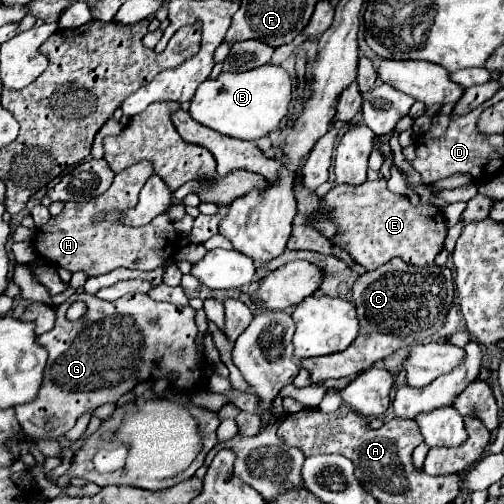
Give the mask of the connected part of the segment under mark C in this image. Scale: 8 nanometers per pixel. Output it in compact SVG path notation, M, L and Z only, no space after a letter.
M393 258L377 270L359 276L353 286L353 302L361 322L361 330L355 342L339 354L301 360L301 368L309 372L311 382L343 376L355 378L363 370L371 368L373 362L389 356L391 352L407 348L411 342L423 342L425 338L437 334L445 324L445 316L453 304L453 298L455 284L449 268L407 266L401 258Z

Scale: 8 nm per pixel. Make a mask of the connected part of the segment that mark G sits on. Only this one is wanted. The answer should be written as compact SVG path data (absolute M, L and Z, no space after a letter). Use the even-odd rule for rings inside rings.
M85 292L73 294L57 306L53 330L37 338L49 358L37 396L27 404L15 406L23 432L35 440L65 436L81 414L93 412L105 402L117 402L125 392L149 378L169 378L179 388L205 384L195 334L197 326L191 306L157 302L149 294L131 292L113 302ZM75 300L83 300L89 310L81 320L69 322L65 312Z

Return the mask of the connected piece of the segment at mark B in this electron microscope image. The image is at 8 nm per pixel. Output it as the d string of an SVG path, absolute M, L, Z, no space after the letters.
M259 66L259 70L247 70L247 72L221 72L217 78L207 78L205 82L201 82L201 86L197 88L191 106L189 106L189 114L193 120L197 120L199 124L217 130L221 134L239 138L239 140L259 140L263 136L267 136L271 130L275 130L281 122L281 118L287 114L287 106L291 102L291 78L289 74L281 68L281 66Z

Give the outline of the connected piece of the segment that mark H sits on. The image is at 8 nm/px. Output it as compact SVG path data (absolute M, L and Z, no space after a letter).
M141 160L135 166L129 166L129 170L123 170L115 176L111 188L89 200L89 202L65 202L65 208L59 216L49 218L47 224L43 224L35 238L33 246L41 260L49 264L57 264L59 268L65 268L69 272L83 270L87 276L99 276L107 274L115 268L135 268L135 270L153 270L161 266L165 260L169 260L177 248L177 232L173 228L173 222L169 216L159 216L151 220L143 228L129 228L123 226L117 218L109 216L103 222L91 222L97 214L113 214L123 212L137 202L137 194L141 192L141 180L149 180L153 176L153 164L149 160Z

